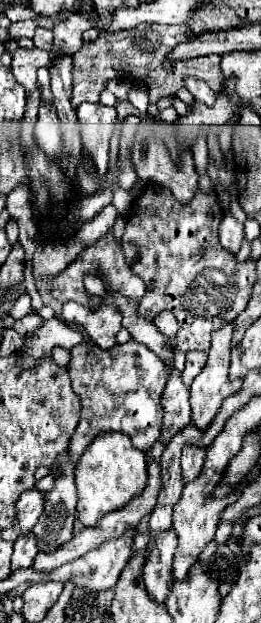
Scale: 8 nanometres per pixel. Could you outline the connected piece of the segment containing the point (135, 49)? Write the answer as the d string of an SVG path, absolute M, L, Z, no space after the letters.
M139 24L133 30L101 32L93 44L83 44L77 54L73 54L73 106L81 102L95 102L99 94L107 88L109 80L125 82L133 88L145 86L151 102L159 102L165 96L173 96L185 88L189 76L205 80L213 92L223 88L221 56L209 54L203 58L171 60L167 54L173 52L177 44L193 42L195 32L185 30L185 26L161 26L161 24Z

